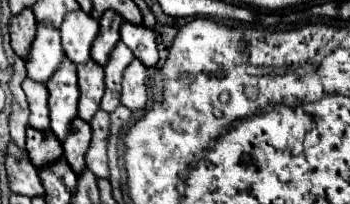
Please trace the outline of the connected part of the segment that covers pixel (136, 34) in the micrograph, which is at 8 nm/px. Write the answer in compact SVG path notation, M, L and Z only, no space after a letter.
M131 22L121 24L121 40L131 48L137 60L141 60L147 68L155 66L159 60L157 54L157 42L155 42L155 32L141 26L135 26Z

